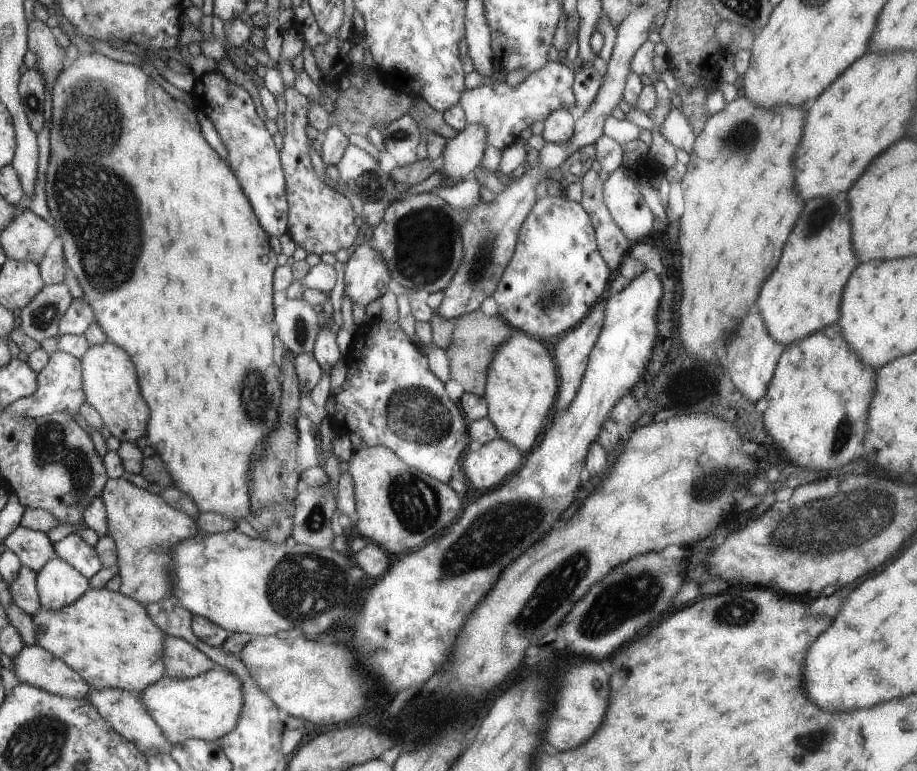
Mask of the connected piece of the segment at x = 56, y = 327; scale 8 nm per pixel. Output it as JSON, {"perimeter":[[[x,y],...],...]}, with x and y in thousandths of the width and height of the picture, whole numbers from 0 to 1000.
{"perimeter":[[[74,368],[51,370],[24,401],[22,427],[43,445],[64,437],[68,415],[81,389],[79,374]]]}

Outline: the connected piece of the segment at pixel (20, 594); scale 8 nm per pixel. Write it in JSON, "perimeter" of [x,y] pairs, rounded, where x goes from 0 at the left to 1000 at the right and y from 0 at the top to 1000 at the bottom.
{"perimeter":[[[26,734],[22,739],[22,747],[17,750],[17,755],[11,760],[15,780],[26,789],[28,794],[33,794],[35,800],[39,799],[39,794],[46,791],[46,776],[43,765],[43,743]]]}

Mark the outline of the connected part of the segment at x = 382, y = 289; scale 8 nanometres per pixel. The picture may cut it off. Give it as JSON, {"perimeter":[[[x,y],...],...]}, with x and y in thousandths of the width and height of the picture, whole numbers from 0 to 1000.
{"perimeter":[[[406,314],[393,316],[386,329],[379,337],[376,353],[376,384],[385,393],[399,398],[402,393],[414,388],[423,377],[423,368],[427,359],[422,350],[419,337],[415,336],[413,326],[408,322]]]}

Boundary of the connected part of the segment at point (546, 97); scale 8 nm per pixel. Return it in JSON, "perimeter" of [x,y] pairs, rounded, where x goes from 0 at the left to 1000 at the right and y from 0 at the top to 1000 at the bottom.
{"perimeter":[[[611,79],[600,80],[590,91],[577,97],[565,113],[558,114],[552,108],[521,112],[508,117],[501,134],[507,144],[509,162],[526,161],[532,173],[532,189],[541,191],[547,197],[563,187],[571,169],[586,158],[597,156],[606,143],[626,144],[629,137],[625,119],[628,96]]]}

